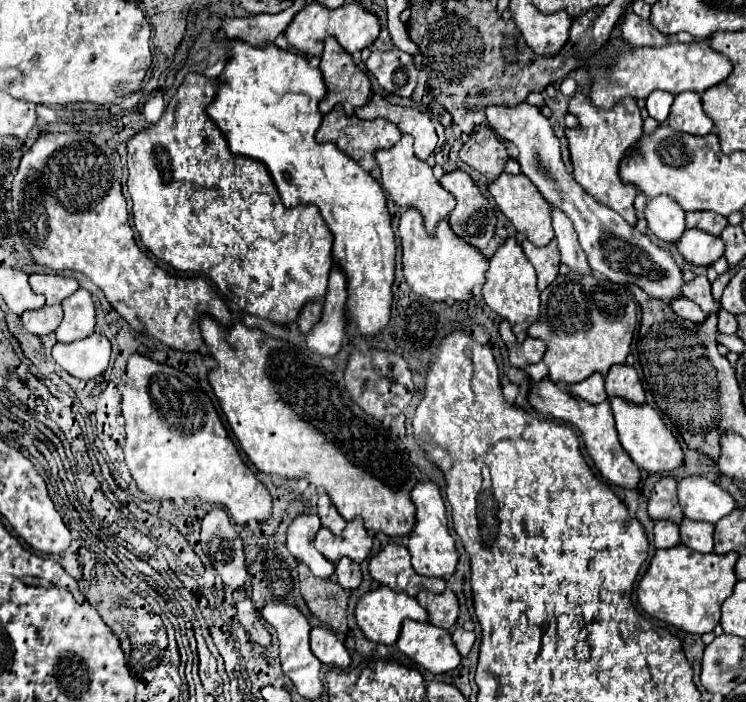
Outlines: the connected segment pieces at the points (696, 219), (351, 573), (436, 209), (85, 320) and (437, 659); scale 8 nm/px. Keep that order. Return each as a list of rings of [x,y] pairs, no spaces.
[[[695,211],[687,213],[687,227],[689,229],[701,229],[711,235],[721,235],[721,231],[727,227],[727,219],[723,215],[715,215],[711,211]]]
[[[343,557],[335,563],[335,575],[337,575],[337,583],[343,589],[357,589],[361,585],[361,569],[355,561]]]
[[[403,135],[401,141],[395,147],[387,149],[387,151],[377,151],[375,159],[381,167],[381,185],[391,195],[395,205],[405,207],[405,209],[409,209],[409,207],[417,209],[423,215],[423,225],[425,225],[427,233],[435,235],[437,223],[449,217],[449,213],[455,209],[457,201],[449,191],[445,191],[439,185],[439,181],[435,179],[435,175],[431,171],[431,167],[415,157],[411,135]]]
[[[85,289],[75,291],[75,295],[67,297],[63,301],[65,317],[61,325],[57,327],[55,335],[61,343],[73,343],[79,339],[85,339],[95,329],[95,305],[91,299],[91,293]]]
[[[405,619],[397,639],[397,647],[409,659],[431,673],[453,671],[461,661],[461,655],[447,629],[435,627],[431,623]]]

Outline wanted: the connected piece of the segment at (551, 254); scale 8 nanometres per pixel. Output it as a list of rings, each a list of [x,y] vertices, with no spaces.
[[[555,239],[547,245],[547,247],[523,247],[527,259],[531,261],[531,265],[537,271],[539,277],[539,291],[543,291],[545,287],[549,287],[557,273],[559,273],[559,249]]]

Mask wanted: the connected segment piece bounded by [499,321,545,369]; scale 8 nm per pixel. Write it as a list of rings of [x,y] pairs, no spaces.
[[[501,321],[499,333],[501,333],[501,339],[507,345],[509,361],[511,361],[513,367],[525,369],[527,365],[539,363],[543,359],[543,355],[545,355],[545,343],[541,339],[527,337],[525,343],[517,343],[517,339],[515,339],[515,335],[511,331],[511,325],[507,321]]]

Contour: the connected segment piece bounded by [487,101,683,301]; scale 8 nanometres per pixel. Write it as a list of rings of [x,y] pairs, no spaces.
[[[527,101],[515,107],[487,107],[487,121],[499,137],[517,145],[517,161],[523,175],[533,181],[533,185],[553,207],[559,207],[573,221],[575,231],[579,233],[579,243],[587,253],[589,265],[595,273],[603,273],[613,283],[635,283],[649,295],[655,295],[663,301],[671,301],[675,299],[675,295],[681,295],[683,275],[681,269],[675,265],[671,253],[657,247],[647,235],[631,227],[621,215],[583,191],[583,187],[565,171],[559,151],[559,139],[555,137],[549,119],[537,107],[529,105]]]

